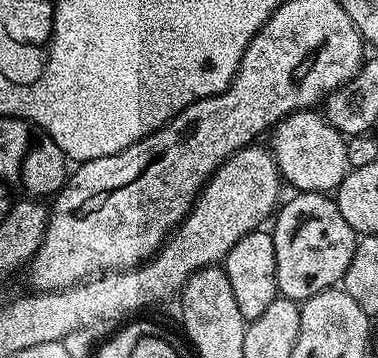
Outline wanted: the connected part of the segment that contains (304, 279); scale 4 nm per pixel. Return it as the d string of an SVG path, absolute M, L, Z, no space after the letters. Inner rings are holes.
M298 192L287 201L276 210L271 225L275 243L275 279L280 296L300 303L319 291L344 282L359 234L349 226L347 219L343 219L343 215L339 215L339 207L332 196Z

